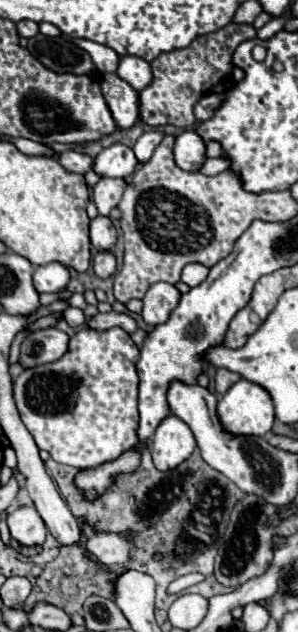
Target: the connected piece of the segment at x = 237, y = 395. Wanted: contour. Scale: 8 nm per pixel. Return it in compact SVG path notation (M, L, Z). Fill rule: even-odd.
M238 380L216 406L222 428L232 436L264 436L274 424L270 394L252 382Z

